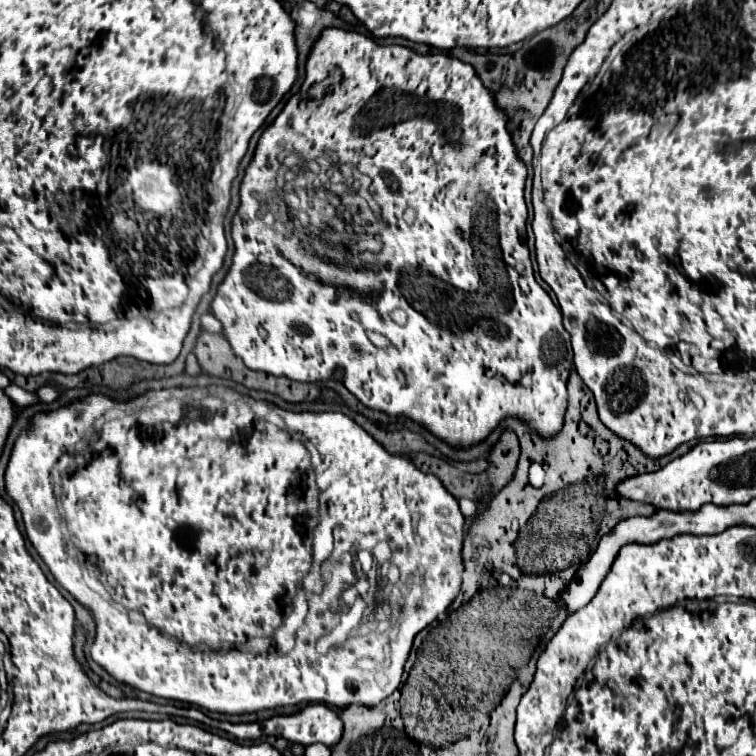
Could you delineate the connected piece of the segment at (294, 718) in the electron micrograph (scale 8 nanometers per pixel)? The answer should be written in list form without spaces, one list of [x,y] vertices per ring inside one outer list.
[[[310,704],[296,714],[276,716],[276,736],[286,738],[288,742],[298,742],[302,746],[324,744],[332,748],[332,744],[340,740],[340,734],[340,714],[330,706]]]

